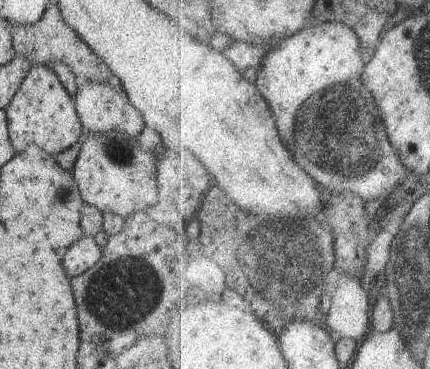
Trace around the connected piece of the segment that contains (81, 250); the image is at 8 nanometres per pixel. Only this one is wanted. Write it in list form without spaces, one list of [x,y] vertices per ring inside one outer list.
[[[83,236],[63,256],[63,268],[73,278],[92,268],[101,259],[102,250],[91,236]]]

